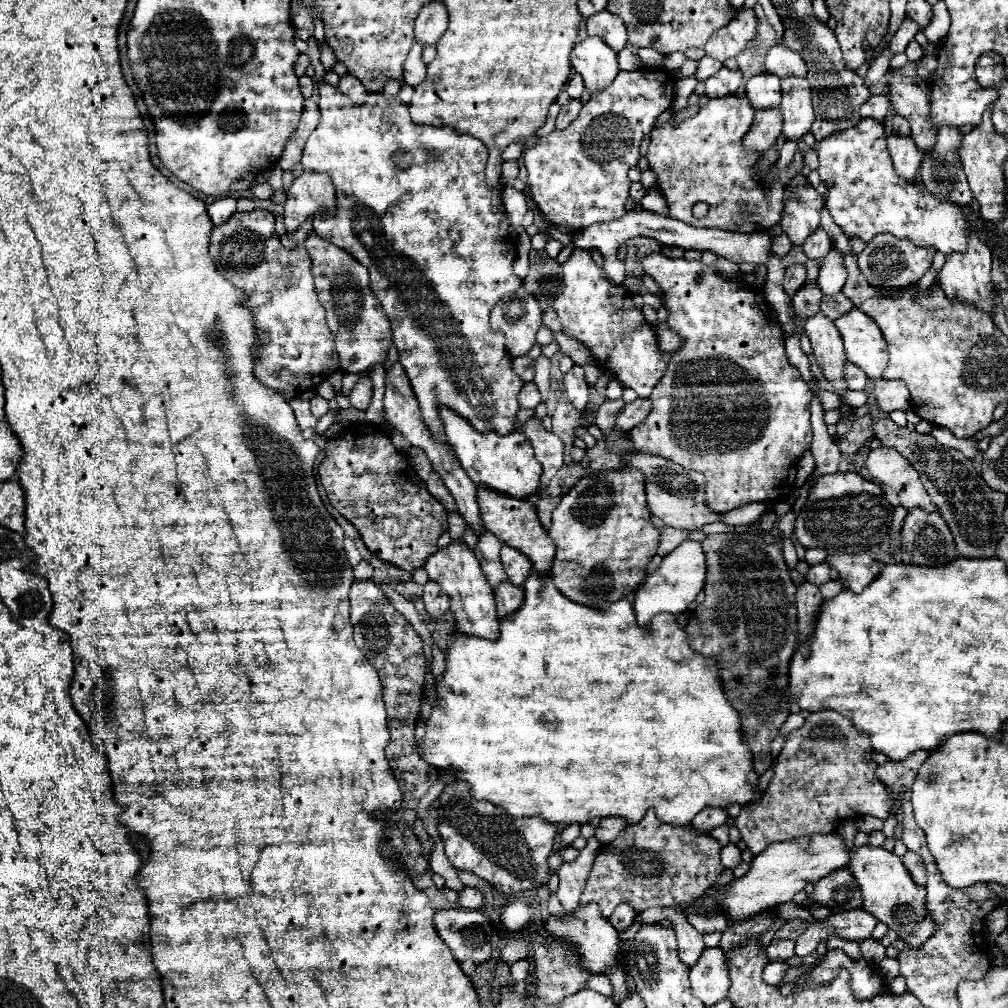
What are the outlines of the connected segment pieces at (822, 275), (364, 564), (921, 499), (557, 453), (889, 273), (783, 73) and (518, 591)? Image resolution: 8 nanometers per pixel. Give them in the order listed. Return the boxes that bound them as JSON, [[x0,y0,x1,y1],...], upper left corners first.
[[817,249,847,295],[353,559,373,579],[865,447,935,511],[521,417,563,493],[859,233,935,289],[765,45,807,79],[495,581,523,615]]

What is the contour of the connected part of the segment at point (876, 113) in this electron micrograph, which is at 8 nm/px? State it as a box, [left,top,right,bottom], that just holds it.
[861,95,889,121]

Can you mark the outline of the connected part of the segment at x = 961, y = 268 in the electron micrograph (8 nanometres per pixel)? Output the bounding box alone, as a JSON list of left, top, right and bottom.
[939,231,993,313]

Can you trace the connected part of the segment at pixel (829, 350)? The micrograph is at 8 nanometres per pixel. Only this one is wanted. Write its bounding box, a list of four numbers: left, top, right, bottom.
[805,311,843,381]

